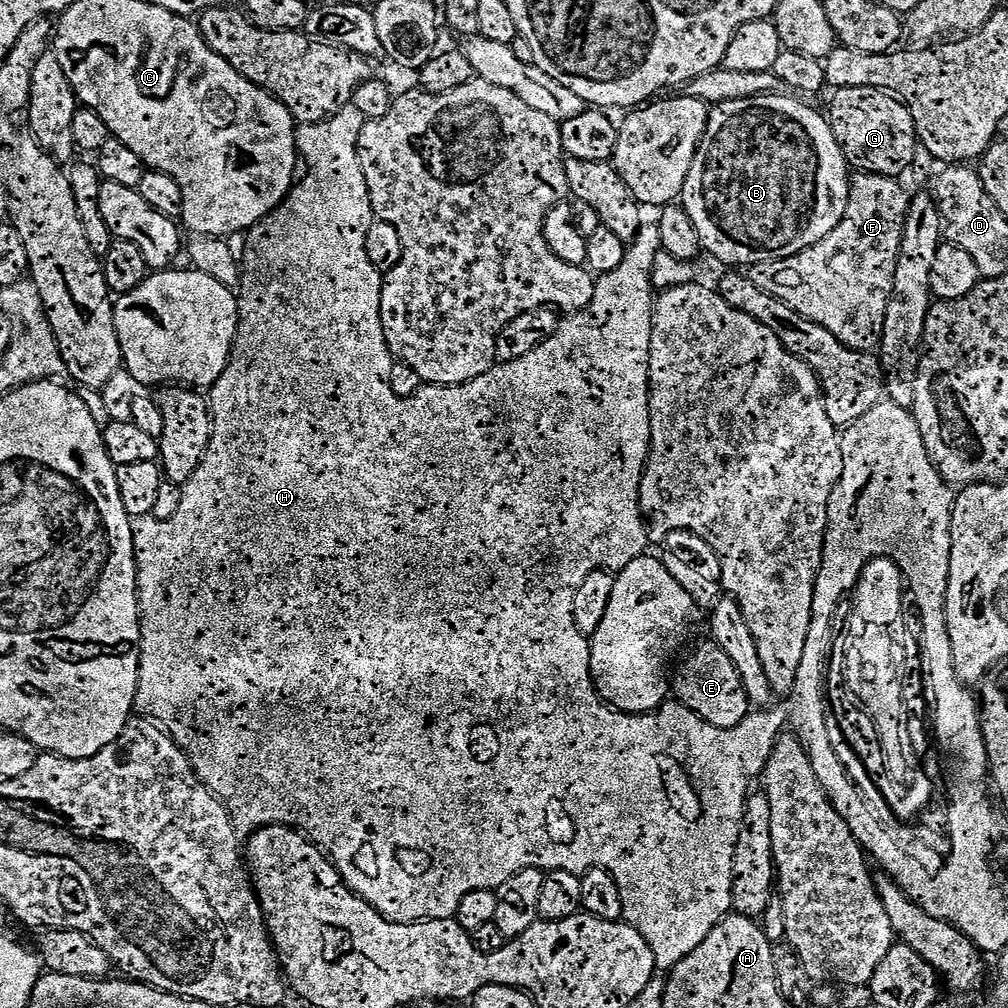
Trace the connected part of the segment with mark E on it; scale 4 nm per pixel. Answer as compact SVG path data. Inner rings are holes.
M715 642L707 643L698 645L692 657L677 672L675 669L670 680L670 692L679 703L710 722L710 726L733 728L748 717L748 695L734 662L730 662L730 654L723 652Z

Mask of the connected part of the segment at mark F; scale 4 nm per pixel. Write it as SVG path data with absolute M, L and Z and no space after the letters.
M859 172L851 177L848 185L848 205L842 222L826 234L814 246L802 250L785 260L773 260L771 264L751 265L750 275L754 286L790 306L802 318L830 330L838 342L855 352L872 352L879 349L882 330L886 322L886 306L894 286L896 263L900 257L904 220L908 217L909 193L904 193L899 179L879 176L873 172Z

